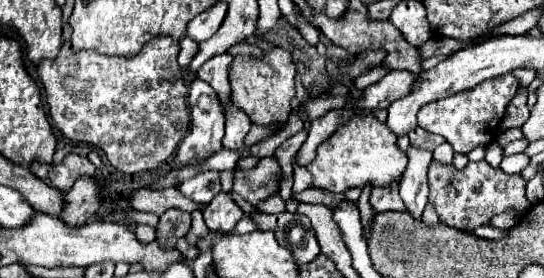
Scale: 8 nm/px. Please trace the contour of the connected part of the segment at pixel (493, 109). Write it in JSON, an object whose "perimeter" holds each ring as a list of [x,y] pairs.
{"perimeter":[[[512,74],[484,80],[470,90],[456,92],[448,98],[426,104],[418,112],[418,126],[432,132],[432,134],[444,136],[456,152],[468,154],[476,146],[488,146],[496,138],[498,124],[506,112],[508,102],[516,96],[516,90],[518,90],[518,82]]]}

